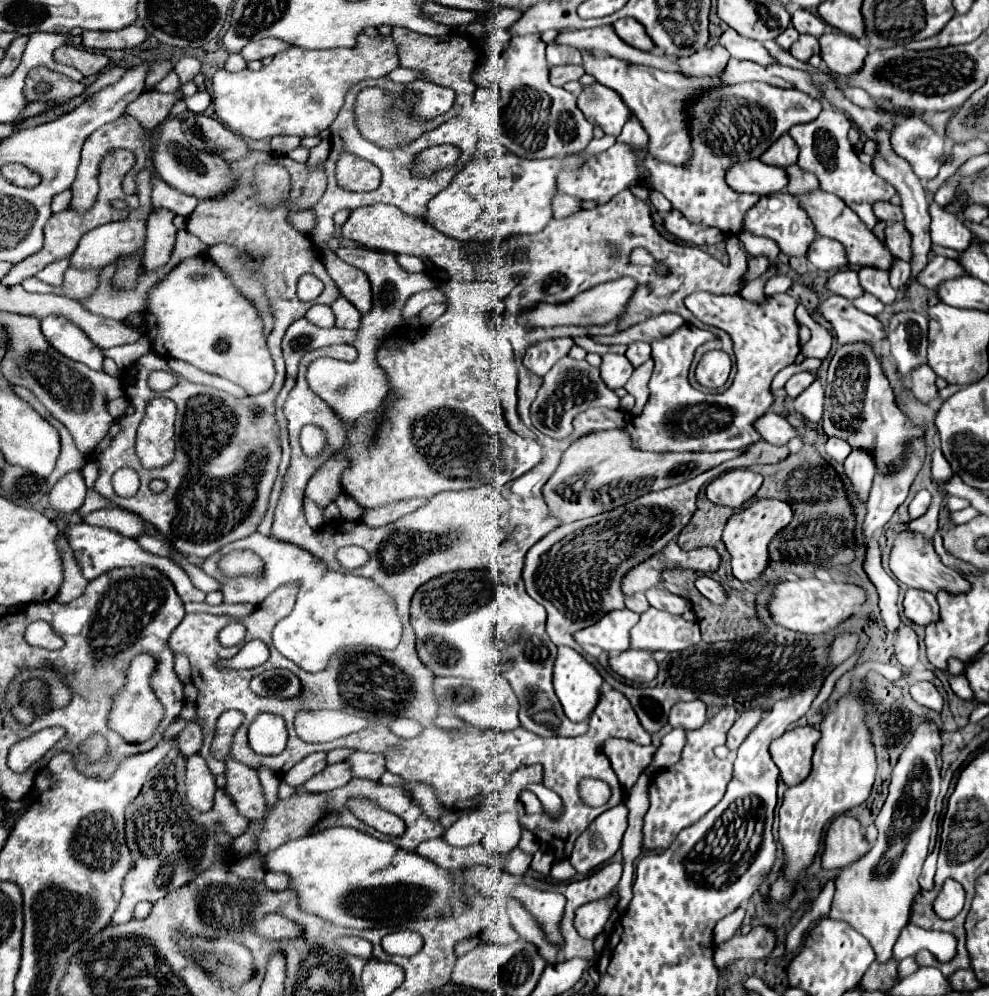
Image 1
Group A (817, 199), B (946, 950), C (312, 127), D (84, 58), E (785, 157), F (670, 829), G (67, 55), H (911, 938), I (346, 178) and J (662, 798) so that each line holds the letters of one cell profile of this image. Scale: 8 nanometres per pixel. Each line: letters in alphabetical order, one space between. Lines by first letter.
A
B H
C
D G
E
F J
I

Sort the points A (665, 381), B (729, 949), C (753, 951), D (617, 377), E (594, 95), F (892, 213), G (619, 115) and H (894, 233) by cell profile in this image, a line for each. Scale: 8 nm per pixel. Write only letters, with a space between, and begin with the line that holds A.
A
B C
D
E G
F
H

